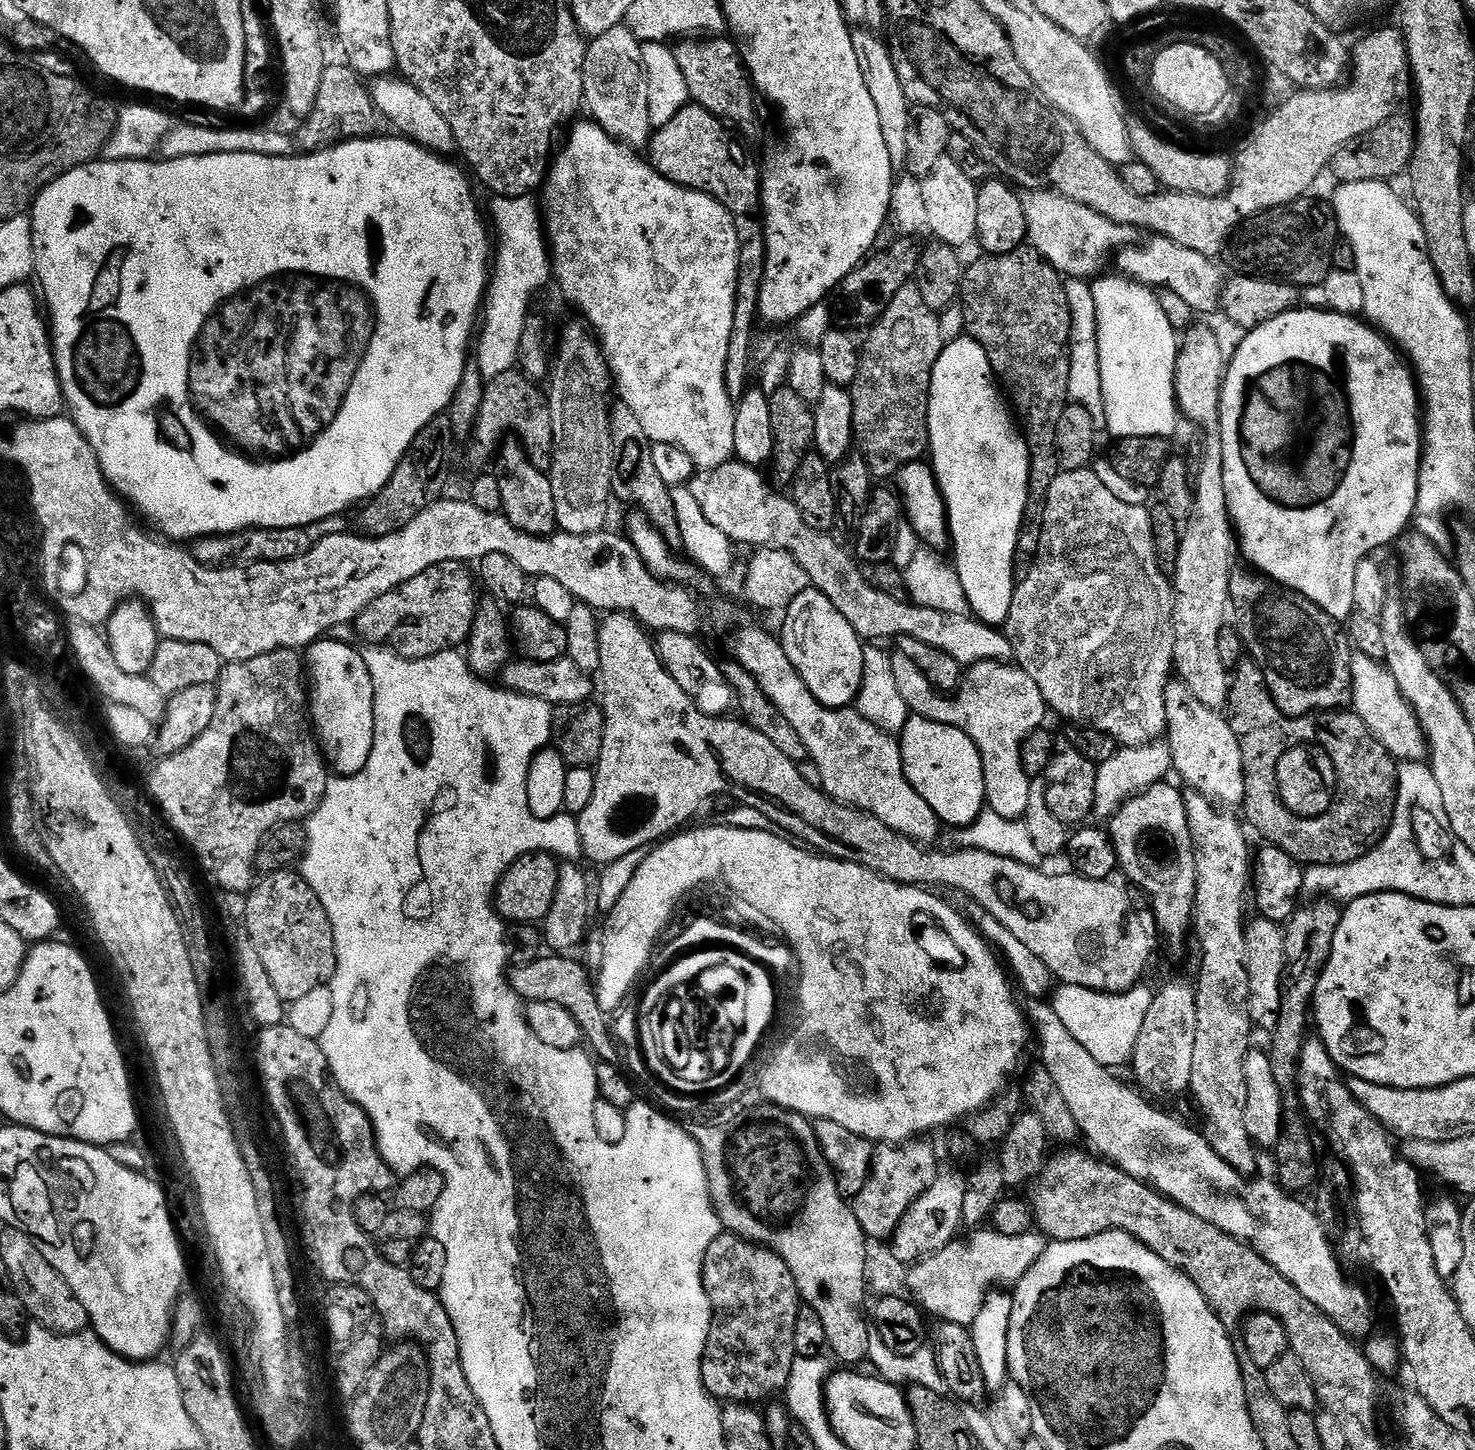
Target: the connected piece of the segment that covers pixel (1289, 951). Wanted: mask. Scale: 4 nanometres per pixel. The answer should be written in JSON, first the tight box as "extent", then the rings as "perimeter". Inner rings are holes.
{"extent":[1266,898,1342,1194],"perimeter":[[[1312,898],[1307,902],[1309,904],[1301,903],[1283,925],[1286,962],[1280,983],[1282,1004],[1278,1010],[1278,1022],[1270,1029],[1272,1045],[1267,1045],[1266,1048],[1270,1066],[1274,1070],[1274,1082],[1278,1082],[1278,1090],[1284,1095],[1284,1122],[1280,1141],[1274,1149],[1276,1155],[1274,1176],[1280,1187],[1289,1194],[1304,1194],[1300,1192],[1306,1191],[1308,1187],[1309,1191],[1318,1179],[1316,1148],[1312,1145],[1313,1133],[1301,1111],[1300,1098],[1296,1091],[1296,1075],[1302,1046],[1310,1036],[1310,1013],[1314,1008],[1320,971],[1324,969],[1324,963],[1330,958],[1330,950],[1334,946],[1334,934],[1338,934],[1342,911],[1337,901],[1327,898]]]}

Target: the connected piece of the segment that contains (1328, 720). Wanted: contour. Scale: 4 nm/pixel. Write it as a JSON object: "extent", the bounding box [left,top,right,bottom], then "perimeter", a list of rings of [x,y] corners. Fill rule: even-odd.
{"extent":[1226,658,1398,866],"perimeter":[[[1250,658],[1241,659],[1230,676],[1226,719],[1238,738],[1242,750],[1244,767],[1243,819],[1252,823],[1252,828],[1261,836],[1261,841],[1286,850],[1302,866],[1330,866],[1331,864],[1349,864],[1368,854],[1384,838],[1392,815],[1396,809],[1396,770],[1398,761],[1391,756],[1370,734],[1366,722],[1354,710],[1333,710],[1330,712],[1312,712],[1309,716],[1287,716],[1274,702],[1266,686],[1262,670]],[[1300,745],[1319,745],[1330,756],[1336,771],[1336,793],[1333,802],[1325,813],[1318,817],[1299,817],[1291,813],[1280,801],[1278,786],[1275,784],[1276,763],[1292,747]]]}

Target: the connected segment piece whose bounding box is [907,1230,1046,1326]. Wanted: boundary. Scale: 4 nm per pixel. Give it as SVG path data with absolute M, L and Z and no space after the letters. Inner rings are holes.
M976 1230L971 1235L969 1244L950 1243L908 1268L907 1291L913 1292L915 1303L929 1317L936 1316L937 1321L970 1326L982 1308L984 1297L1001 1286L1015 1286L1026 1270L1038 1262L1046 1247L1045 1237L1036 1230L1017 1236Z

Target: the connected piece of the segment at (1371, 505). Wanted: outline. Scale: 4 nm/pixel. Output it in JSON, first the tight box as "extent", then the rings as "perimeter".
{"extent":[1220,306,1422,622],"perimeter":[[[1320,306],[1294,308],[1291,312],[1251,329],[1245,336],[1248,337],[1237,346],[1236,353],[1233,356],[1231,353],[1227,361],[1224,386],[1220,390],[1225,498],[1228,503],[1228,518],[1238,541],[1239,555],[1241,552],[1259,575],[1302,594],[1326,614],[1330,614],[1332,620],[1346,622],[1356,611],[1354,570],[1358,570],[1358,562],[1376,554],[1379,548],[1384,548],[1387,544],[1395,545],[1413,523],[1422,455],[1422,397],[1413,369],[1384,333],[1377,332],[1363,319],[1329,312]]]}

